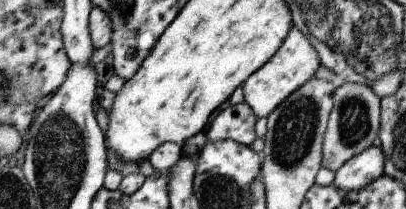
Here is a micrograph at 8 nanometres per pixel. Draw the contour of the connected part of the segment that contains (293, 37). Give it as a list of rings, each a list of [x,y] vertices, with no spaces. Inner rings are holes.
[[[290,27],[288,35],[276,49],[272,59],[268,60],[260,69],[257,69],[250,77],[242,83],[243,101],[257,115],[258,118],[266,117],[278,104],[294,93],[298,87],[302,87],[308,81],[316,69],[318,69],[319,59],[308,39],[302,35],[295,27]]]

